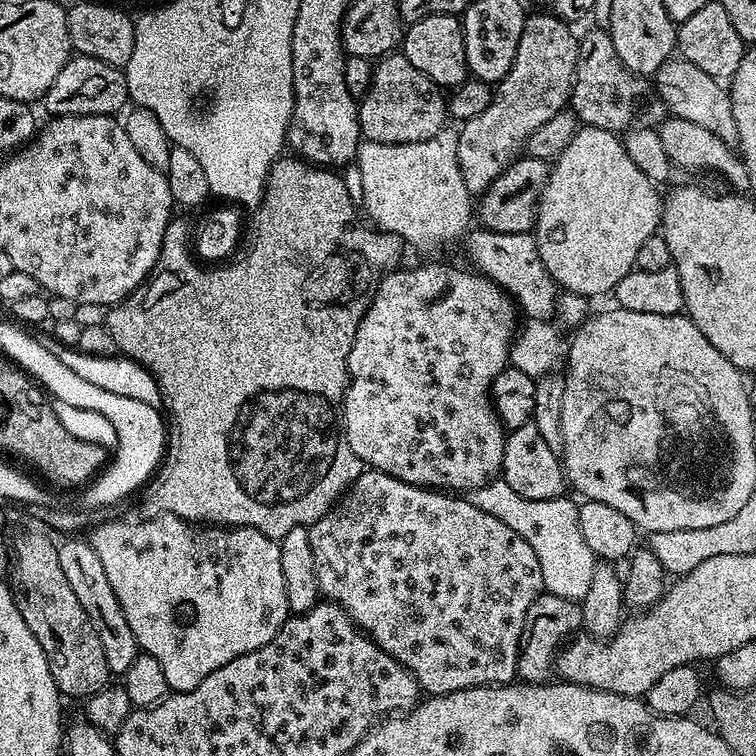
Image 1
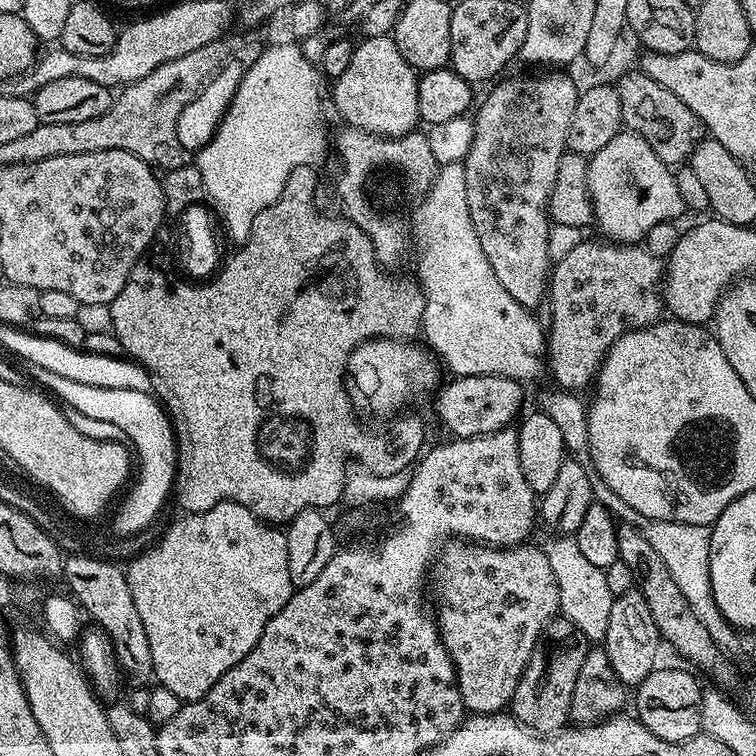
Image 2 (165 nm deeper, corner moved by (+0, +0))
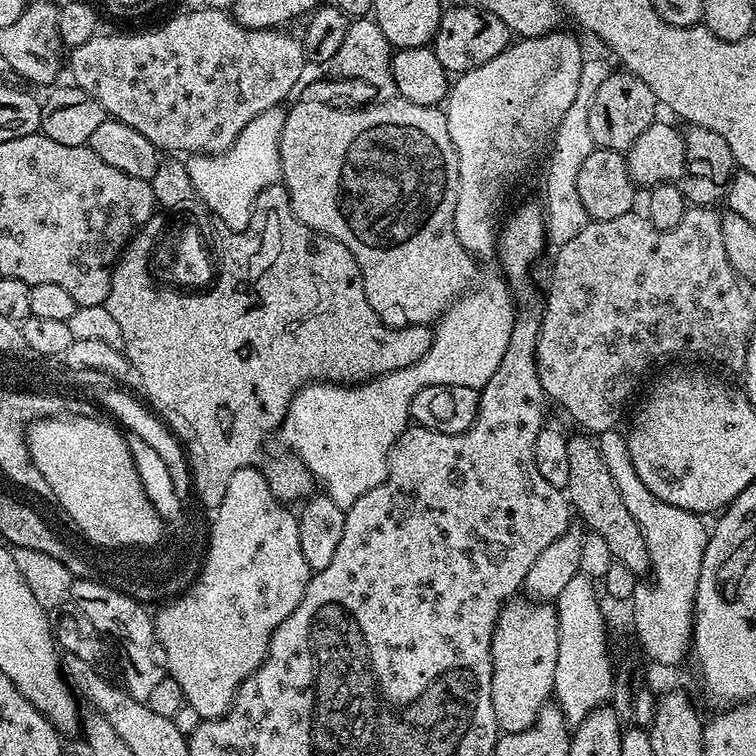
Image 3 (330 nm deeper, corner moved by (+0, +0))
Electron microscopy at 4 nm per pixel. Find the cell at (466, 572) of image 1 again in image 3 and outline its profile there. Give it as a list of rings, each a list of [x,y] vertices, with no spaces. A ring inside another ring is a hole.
[[[513,598],[505,604],[492,635],[492,705],[497,729],[501,733],[526,730],[538,718],[544,705],[553,699],[554,666],[558,666],[558,614],[552,602]]]

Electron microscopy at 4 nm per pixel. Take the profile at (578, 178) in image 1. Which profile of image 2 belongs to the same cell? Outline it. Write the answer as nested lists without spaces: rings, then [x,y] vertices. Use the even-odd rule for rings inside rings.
[[[622,130],[614,138],[610,138],[610,142],[606,142],[606,146],[602,146],[602,150],[598,150],[588,161],[588,193],[592,199],[592,214],[594,217],[595,227],[600,227],[599,235],[607,238],[609,241],[618,244],[635,244],[643,241],[644,235],[658,226],[658,222],[666,222],[667,220],[679,221],[679,216],[686,212],[684,203],[682,202],[682,194],[678,194],[678,182],[676,181],[675,171],[669,165],[662,162],[662,158],[658,158],[658,154],[654,154],[654,150],[650,146],[650,142],[646,142],[646,138],[642,138],[637,132]]]

